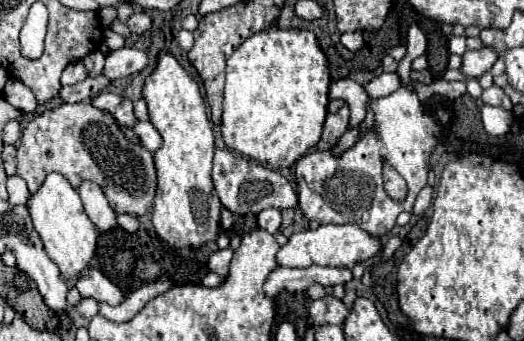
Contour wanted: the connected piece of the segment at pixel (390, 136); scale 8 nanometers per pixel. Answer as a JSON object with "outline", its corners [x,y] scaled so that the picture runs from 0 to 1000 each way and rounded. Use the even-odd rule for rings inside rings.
{"outline":[[[761,258],[758,270],[735,282],[735,287],[704,287],[700,323],[714,328],[712,381],[693,399],[674,434],[655,446],[647,463],[639,463],[628,440],[616,446],[594,446],[582,452],[563,493],[567,540],[571,540],[571,610],[586,645],[601,645],[609,657],[685,657],[693,674],[716,692],[731,692],[754,663],[754,639],[765,622],[784,622],[792,575],[800,557],[815,540],[815,504],[819,504],[819,463],[826,452],[826,434],[842,411],[842,396],[857,361],[861,364],[868,334],[863,323],[838,314],[828,328],[815,328],[800,299],[796,276],[777,258]],[[731,475],[750,481],[750,493],[773,522],[777,534],[777,581],[769,592],[739,587],[739,563],[731,551]]]}

